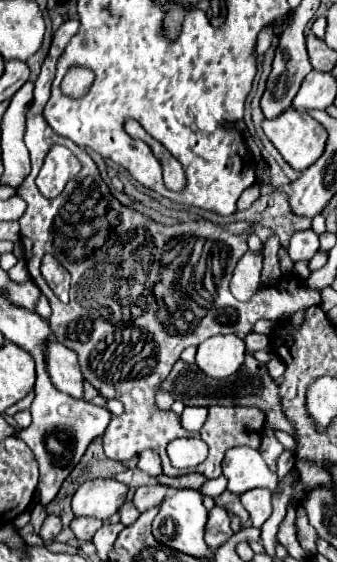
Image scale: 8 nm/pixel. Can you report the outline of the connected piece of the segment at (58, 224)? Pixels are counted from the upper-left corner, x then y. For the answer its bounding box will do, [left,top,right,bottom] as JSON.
[17,20,321,476]

